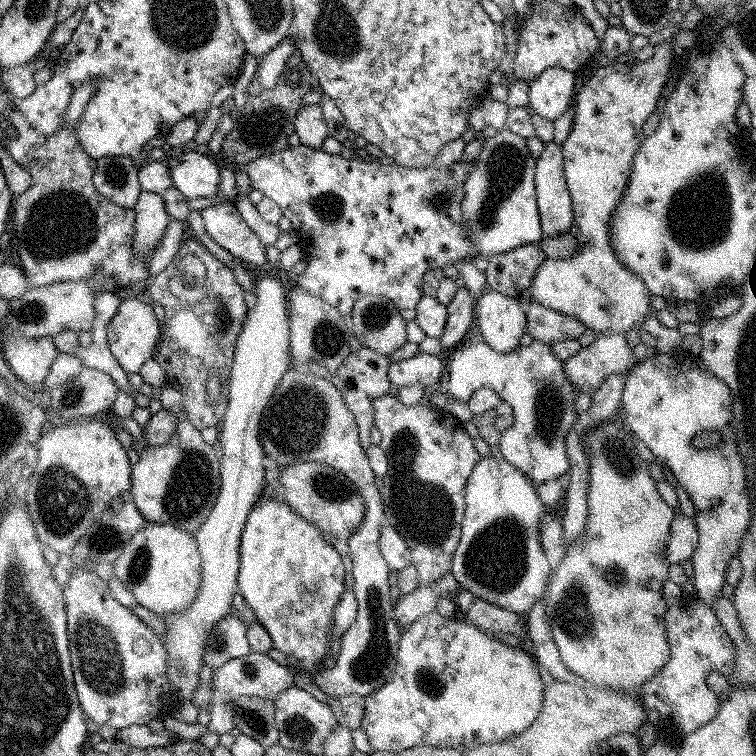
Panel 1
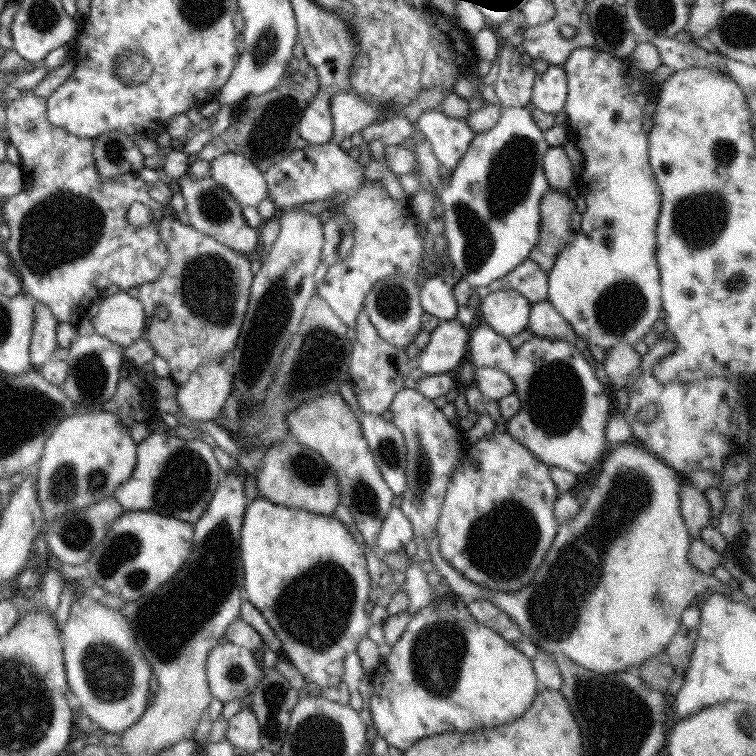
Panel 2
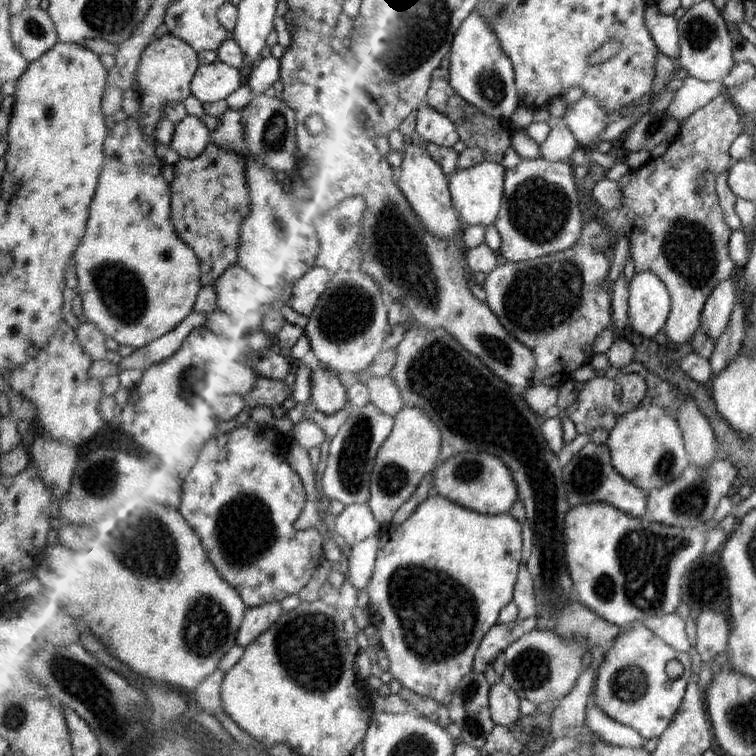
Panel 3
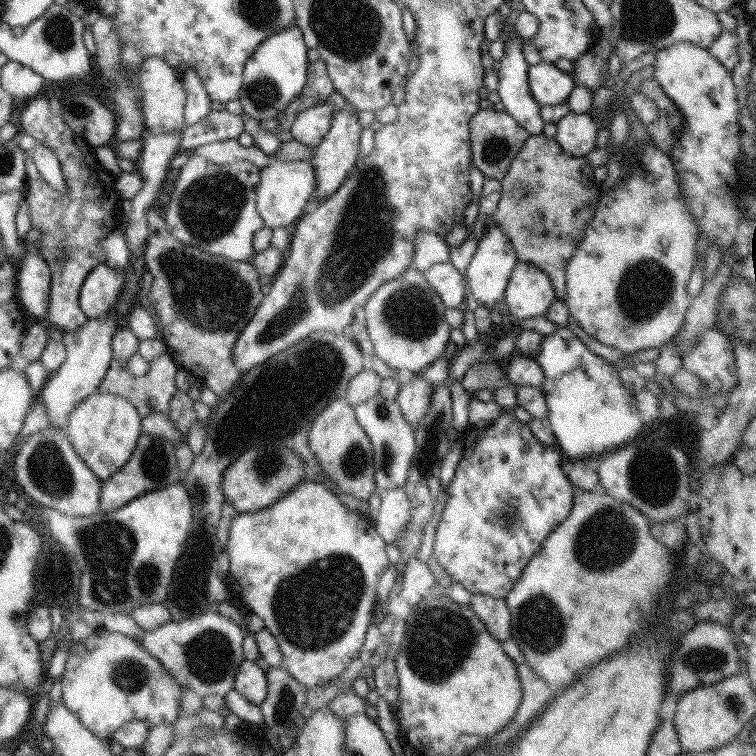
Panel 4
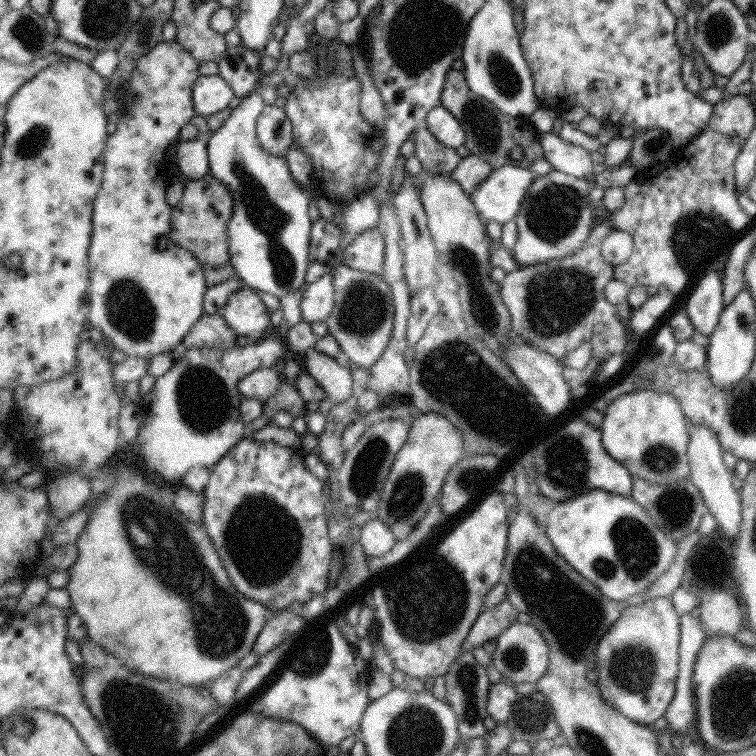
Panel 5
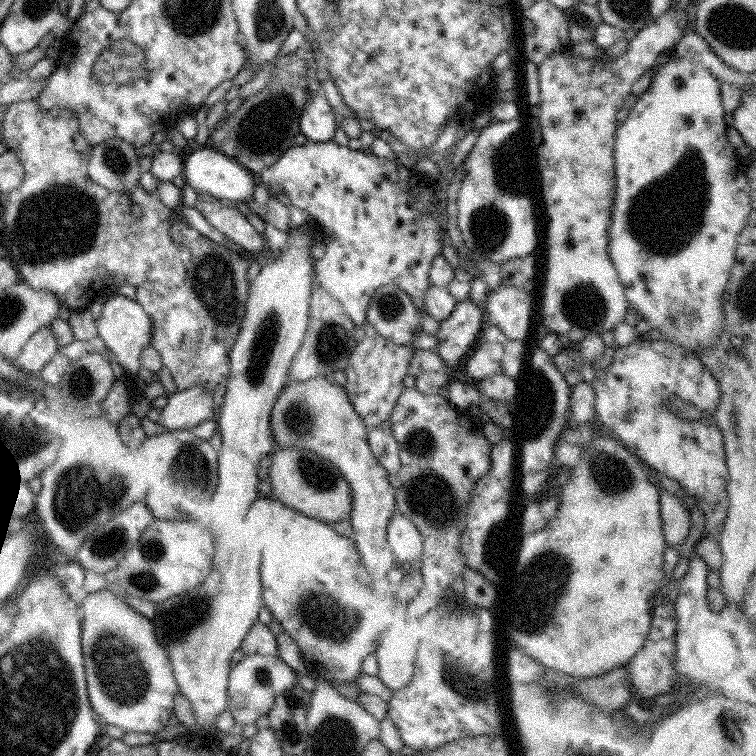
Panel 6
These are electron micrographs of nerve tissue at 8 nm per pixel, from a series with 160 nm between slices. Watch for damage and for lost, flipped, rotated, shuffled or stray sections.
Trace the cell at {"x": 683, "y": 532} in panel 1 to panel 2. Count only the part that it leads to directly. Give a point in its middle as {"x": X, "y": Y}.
{"x": 694, "y": 507}

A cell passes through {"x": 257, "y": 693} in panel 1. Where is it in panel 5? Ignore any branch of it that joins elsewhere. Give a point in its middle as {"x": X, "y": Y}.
{"x": 522, "y": 652}

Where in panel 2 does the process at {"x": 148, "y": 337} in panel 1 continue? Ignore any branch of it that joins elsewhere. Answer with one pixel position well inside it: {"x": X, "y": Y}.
{"x": 121, "y": 320}

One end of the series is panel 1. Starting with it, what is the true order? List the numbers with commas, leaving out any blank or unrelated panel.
1, 6, 2, 5, 3, 4

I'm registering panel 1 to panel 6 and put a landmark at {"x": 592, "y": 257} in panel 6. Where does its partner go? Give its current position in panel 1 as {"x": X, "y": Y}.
{"x": 627, "y": 260}

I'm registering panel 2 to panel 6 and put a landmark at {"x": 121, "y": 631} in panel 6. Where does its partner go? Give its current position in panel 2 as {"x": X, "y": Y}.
{"x": 105, "y": 628}

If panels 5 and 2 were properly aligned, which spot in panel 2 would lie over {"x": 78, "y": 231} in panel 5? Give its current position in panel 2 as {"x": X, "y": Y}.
{"x": 680, "y": 228}

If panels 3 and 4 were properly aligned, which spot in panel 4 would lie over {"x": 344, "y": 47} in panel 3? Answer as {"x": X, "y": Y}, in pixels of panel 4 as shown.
{"x": 417, "y": 53}

